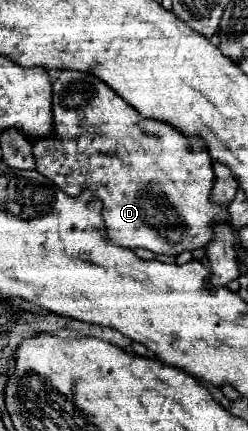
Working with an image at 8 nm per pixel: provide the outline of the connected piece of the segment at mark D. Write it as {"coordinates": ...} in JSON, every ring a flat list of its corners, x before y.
{"coordinates":[[59,71,59,77,53,81,53,117,55,117,55,135,49,139,39,139,33,143,33,155,37,161,37,171,43,173,47,179,51,179,55,185,59,185,59,189,63,189,67,195,79,195,85,187,91,189,95,193,97,199,101,199,103,203,103,217,107,223,107,235,111,241,127,247,127,249,149,249,153,253,161,253,161,255,169,255,169,257,177,257,183,251,195,251,195,249,203,249,211,243,213,239,213,225,221,219,223,223,231,223,231,215,227,213,225,207,221,207,219,203,211,201,211,189,215,183,215,173,213,173,213,161,205,149,205,143,201,141,201,137,187,137,183,135,177,127,173,127,171,123,159,121,159,119,145,119,141,117,139,121,139,113,127,103,123,101,111,87,107,87,101,79,97,79,95,75,87,75,87,73,79,73,79,71]]}

